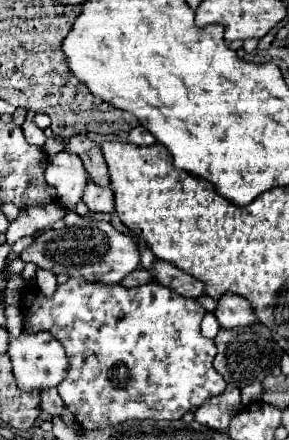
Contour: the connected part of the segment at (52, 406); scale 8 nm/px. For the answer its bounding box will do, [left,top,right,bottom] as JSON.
[40,388,64,416]

